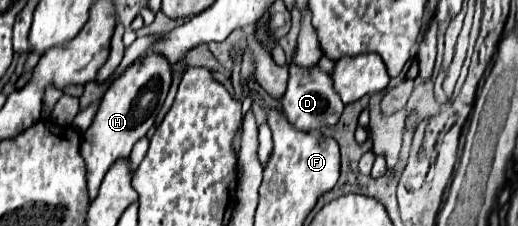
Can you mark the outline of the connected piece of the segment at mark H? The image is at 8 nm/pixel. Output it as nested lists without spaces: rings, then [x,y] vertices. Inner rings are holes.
[[[148,52],[142,58],[138,58],[134,64],[126,68],[126,72],[116,78],[110,88],[106,90],[100,108],[96,112],[96,118],[92,126],[84,132],[84,142],[80,146],[82,158],[86,160],[88,170],[88,194],[90,200],[96,198],[100,182],[108,168],[118,160],[130,154],[132,146],[150,130],[154,124],[168,88],[172,84],[172,64],[166,60],[166,56],[158,56],[158,52]]]

